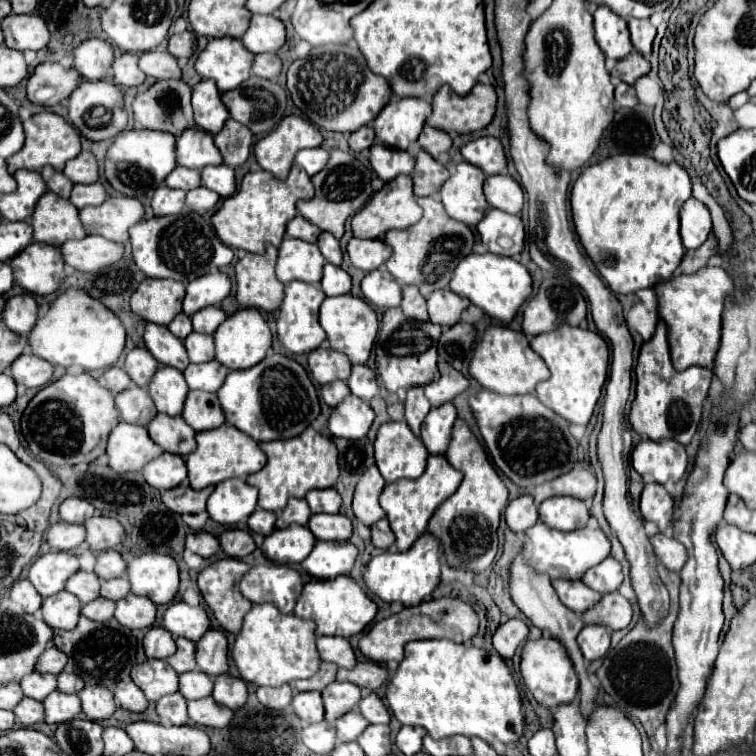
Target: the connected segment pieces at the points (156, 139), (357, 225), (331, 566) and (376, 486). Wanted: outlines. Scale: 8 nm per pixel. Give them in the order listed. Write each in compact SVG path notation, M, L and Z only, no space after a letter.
M132 129L132 131L122 131L114 139L106 155L104 175L110 181L110 185L122 195L138 197L152 193L174 167L176 167L176 137L172 133Z
M398 175L394 181L388 181L366 205L352 217L354 237L360 239L384 239L384 233L390 229L406 229L414 225L422 217L422 207L416 203L416 195L412 191L412 177Z
M316 541L310 557L302 561L302 569L316 579L334 579L348 575L358 557L358 549L350 541Z
M372 465L358 481L356 485L356 493L354 493L354 501L352 501L352 511L356 515L356 519L364 525L374 525L378 519L384 517L382 507L378 505L378 497L384 489L386 481L382 479L380 471L376 465Z

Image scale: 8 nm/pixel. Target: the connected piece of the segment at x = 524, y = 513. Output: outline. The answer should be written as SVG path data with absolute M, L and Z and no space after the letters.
M522 495L506 505L504 519L514 533L522 535L538 521L538 507L534 505L534 499L530 495Z

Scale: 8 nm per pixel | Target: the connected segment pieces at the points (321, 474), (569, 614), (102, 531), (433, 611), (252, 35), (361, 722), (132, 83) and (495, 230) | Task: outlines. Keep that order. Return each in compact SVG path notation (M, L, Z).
M308 427L304 433L284 441L266 441L260 443L260 449L266 453L266 465L248 477L248 483L258 487L258 507L266 511L280 511L286 507L290 497L302 499L310 489L328 489L334 487L340 467L338 467L338 449L332 439L322 437L318 431Z
M518 553L510 565L510 577L508 577L508 587L510 587L510 597L516 603L516 607L542 631L550 633L552 637L560 639L564 643L564 647L570 653L570 659L574 661L574 667L578 671L580 677L580 689L582 689L582 713L588 717L596 705L596 685L594 679L588 675L586 671L586 661L582 657L582 651L576 643L576 637L580 633L580 629L584 627L584 623L576 617L576 613L572 609L568 609L566 605L562 605L562 601L558 599L558 595L554 593L554 587L550 583L550 577L546 577L546 573L534 573L534 569L530 565L526 565L526 561L522 559L522 553Z
M92 517L86 525L86 543L92 551L106 551L122 543L126 531L114 517Z
M442 597L438 601L420 603L416 607L406 607L400 613L378 621L362 639L360 639L360 651L376 661L376 663L388 663L388 661L402 661L404 659L404 645L414 639L450 639L454 643L466 643L478 633L478 615L476 611L460 601L460 599L448 599Z
M252 15L242 43L252 53L276 53L286 41L286 27L274 15Z
M358 709L342 715L336 721L336 731L338 731L338 741L356 741L358 735L368 727L370 723L362 717Z
M122 53L116 57L112 65L112 81L116 85L126 85L126 87L138 87L146 81L146 75L138 67L138 55L134 53Z
M490 209L486 217L476 225L476 229L490 253L516 257L524 249L524 225L518 215Z

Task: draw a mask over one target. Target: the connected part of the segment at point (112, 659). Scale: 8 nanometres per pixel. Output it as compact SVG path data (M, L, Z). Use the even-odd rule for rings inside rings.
M84 615L78 621L78 627L72 631L56 631L54 645L68 655L68 673L78 673L88 685L102 685L114 689L116 683L130 679L130 671L136 663L136 639L132 631L112 621L92 621Z

